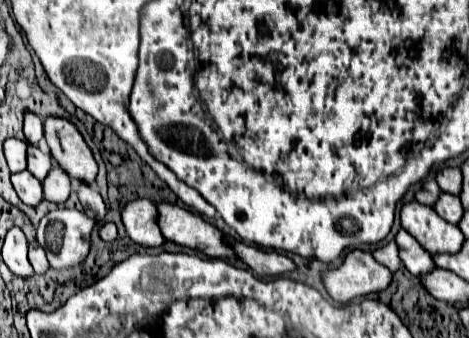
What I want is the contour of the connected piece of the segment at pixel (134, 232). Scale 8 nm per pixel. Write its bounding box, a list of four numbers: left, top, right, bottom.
[121,199,165,247]

